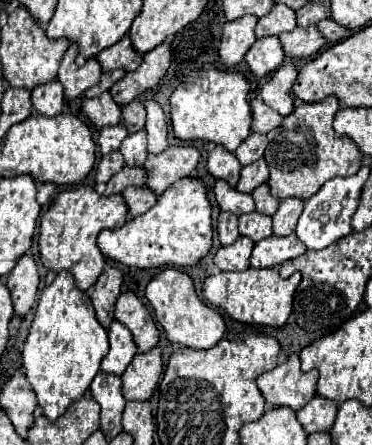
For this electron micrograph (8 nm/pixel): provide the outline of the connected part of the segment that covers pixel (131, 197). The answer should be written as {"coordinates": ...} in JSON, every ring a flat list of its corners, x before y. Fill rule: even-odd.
{"coordinates":[[131,186,129,190,125,190,123,200,127,204,129,214,135,218,139,214,145,214,157,202,157,196,147,186,141,186,141,188,133,188]]}

